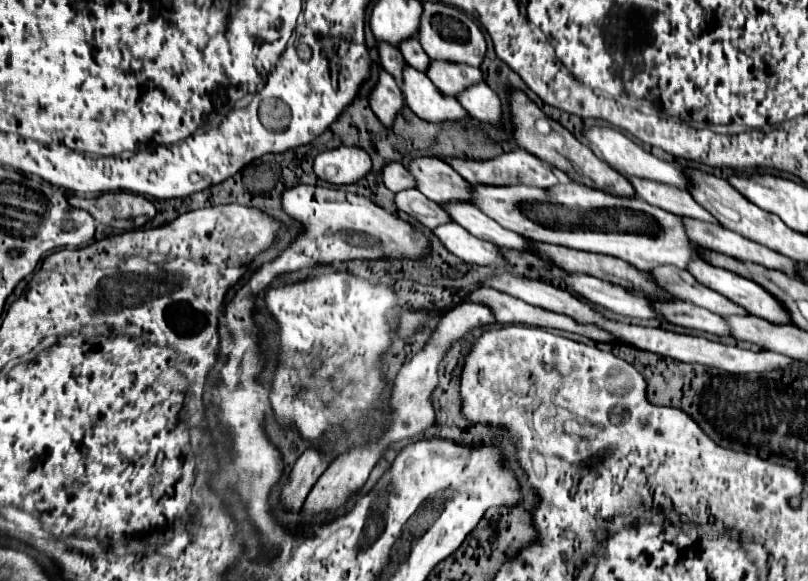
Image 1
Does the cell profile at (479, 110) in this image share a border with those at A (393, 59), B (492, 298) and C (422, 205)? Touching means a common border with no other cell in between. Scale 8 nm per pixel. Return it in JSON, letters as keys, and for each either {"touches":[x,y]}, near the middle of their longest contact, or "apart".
{"A":"apart","B":"apart","C":"apart"}

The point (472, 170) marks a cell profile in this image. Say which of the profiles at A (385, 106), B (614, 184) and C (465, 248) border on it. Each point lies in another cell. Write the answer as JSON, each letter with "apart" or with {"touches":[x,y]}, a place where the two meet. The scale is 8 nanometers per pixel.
{"A":"apart","B":{"touches":[535,155]},"C":"apart"}

